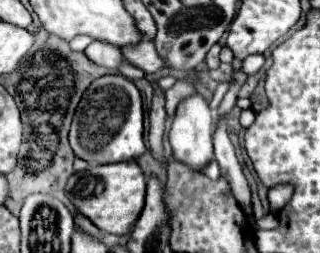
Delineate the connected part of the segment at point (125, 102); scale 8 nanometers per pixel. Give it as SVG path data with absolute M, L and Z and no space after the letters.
M106 74L84 92L72 120L70 146L78 158L90 164L136 160L146 152L142 120L142 96L138 88L122 74Z

